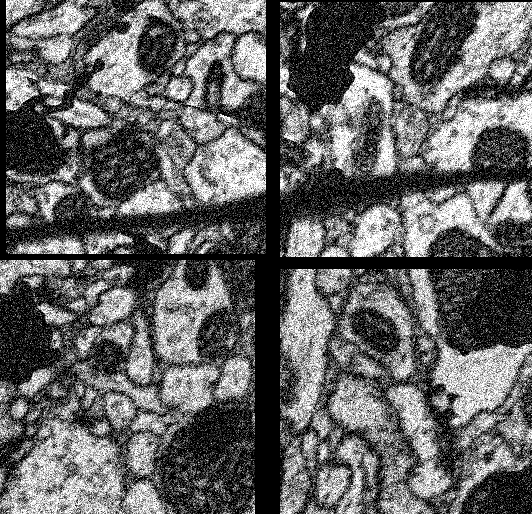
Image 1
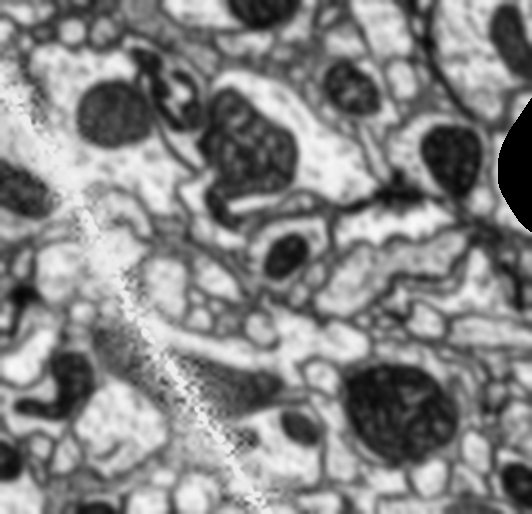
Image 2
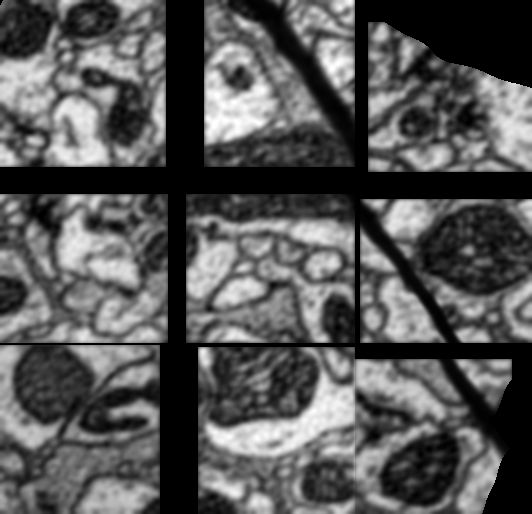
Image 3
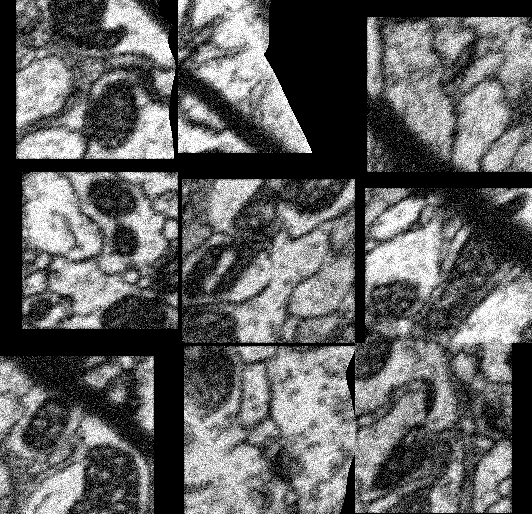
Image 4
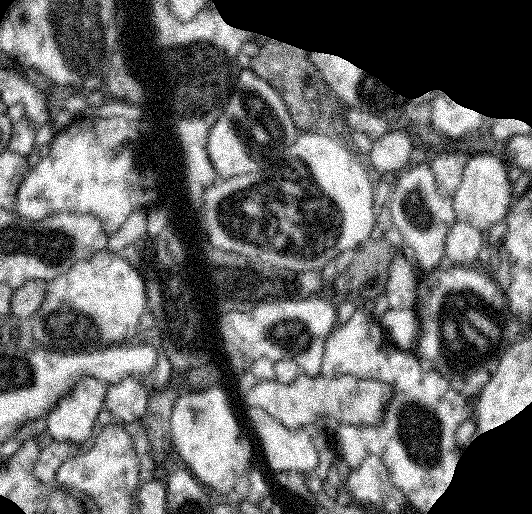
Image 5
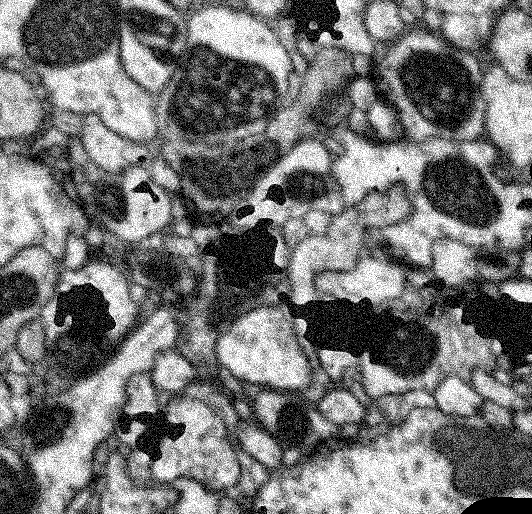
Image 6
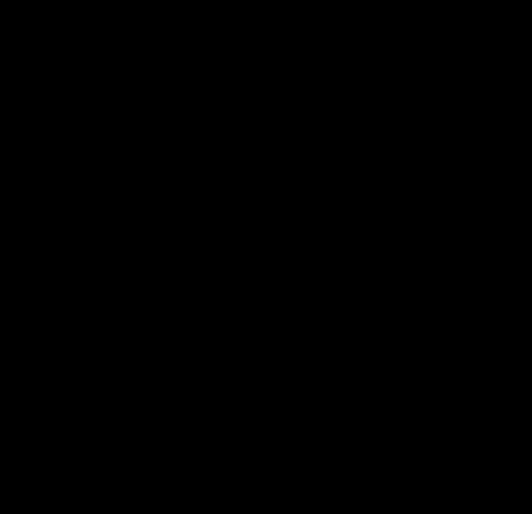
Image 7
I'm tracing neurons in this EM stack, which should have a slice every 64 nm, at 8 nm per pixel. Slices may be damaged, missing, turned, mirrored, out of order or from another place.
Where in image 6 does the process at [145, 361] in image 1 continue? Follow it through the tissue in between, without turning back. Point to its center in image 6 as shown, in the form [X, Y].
[339, 407]

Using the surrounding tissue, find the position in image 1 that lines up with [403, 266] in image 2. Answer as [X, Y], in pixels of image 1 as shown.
[378, 464]

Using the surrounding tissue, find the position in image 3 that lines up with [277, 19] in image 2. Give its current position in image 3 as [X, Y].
[235, 513]

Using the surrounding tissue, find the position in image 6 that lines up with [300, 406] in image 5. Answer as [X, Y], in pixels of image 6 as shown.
[345, 239]

